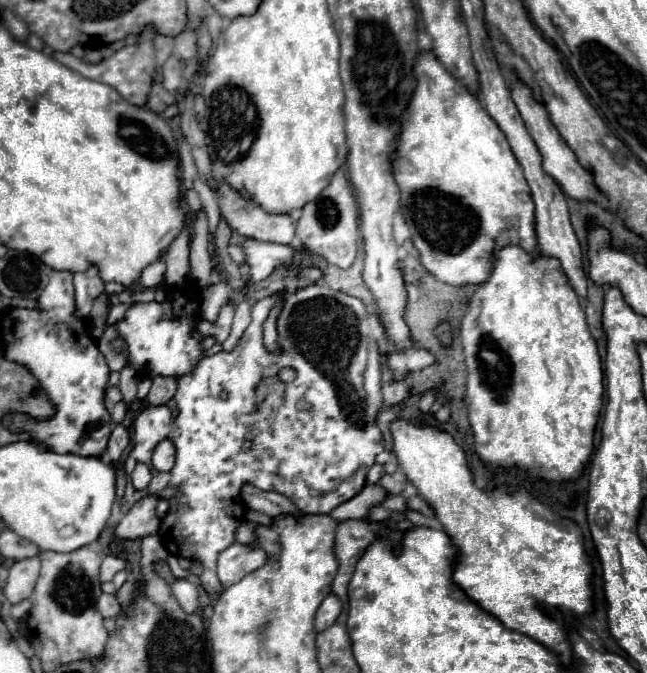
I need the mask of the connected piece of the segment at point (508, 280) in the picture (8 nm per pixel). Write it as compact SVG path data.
M503 247L497 253L497 261L495 261L489 281L481 283L477 291L473 293L473 297L469 299L467 313L461 323L461 341L463 341L467 371L471 373L473 379L483 379L483 381L467 381L469 425L473 431L475 453L479 455L479 459L487 467L519 467L527 471L527 475L549 481L549 483L577 481L593 453L593 433L595 433L595 425L599 421L599 411L603 405L603 371L601 371L601 357L597 353L597 343L589 333L581 301L577 299L575 291L569 287L569 281L565 279L565 275L561 275L557 259L545 259L543 255L531 257L521 247Z

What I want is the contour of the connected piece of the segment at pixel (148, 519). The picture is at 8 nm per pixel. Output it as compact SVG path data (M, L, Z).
M145 497L131 507L131 511L115 527L117 541L133 541L155 535L159 529L159 517L155 513L157 497Z

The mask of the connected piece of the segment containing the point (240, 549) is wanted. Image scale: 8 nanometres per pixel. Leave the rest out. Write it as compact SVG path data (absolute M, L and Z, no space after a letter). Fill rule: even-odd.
M233 543L219 555L219 579L225 587L241 581L251 571L263 567L269 561L269 555L261 547Z

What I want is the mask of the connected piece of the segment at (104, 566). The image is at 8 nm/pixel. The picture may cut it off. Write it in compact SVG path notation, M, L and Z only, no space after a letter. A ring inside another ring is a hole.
M107 555L101 563L101 581L113 581L115 573L123 571L127 567L127 559L125 557L117 557L117 555Z

